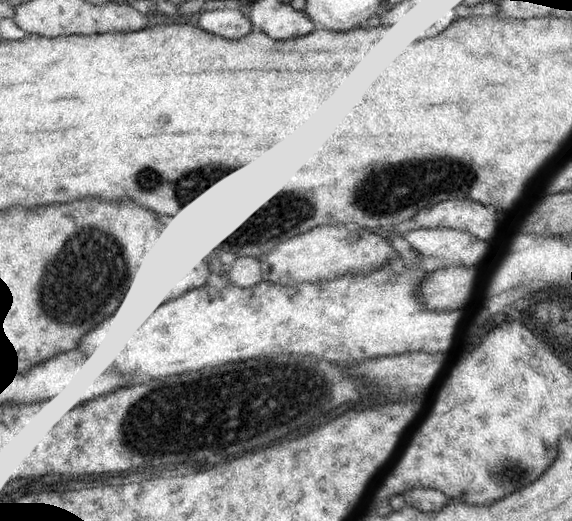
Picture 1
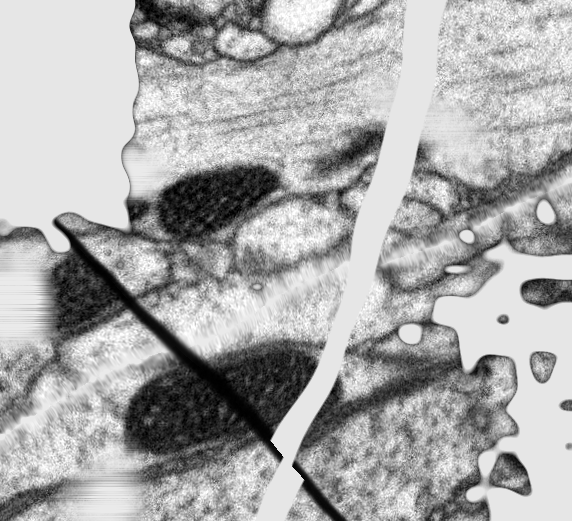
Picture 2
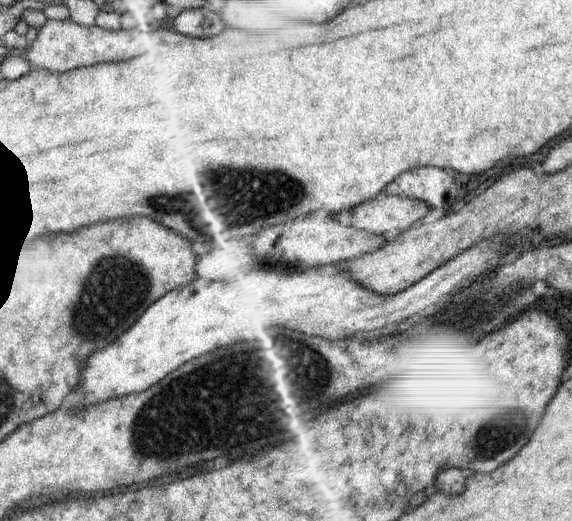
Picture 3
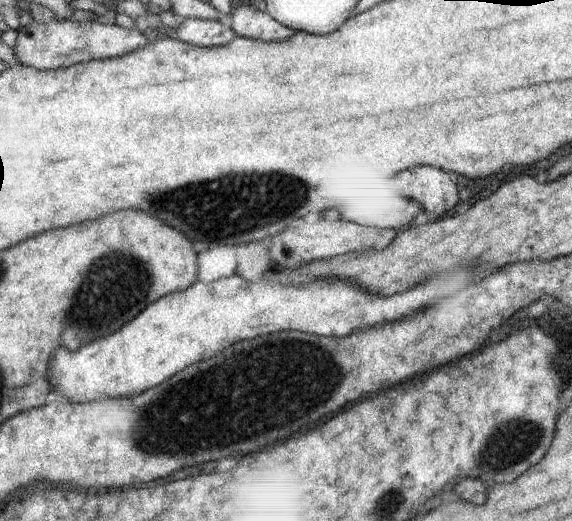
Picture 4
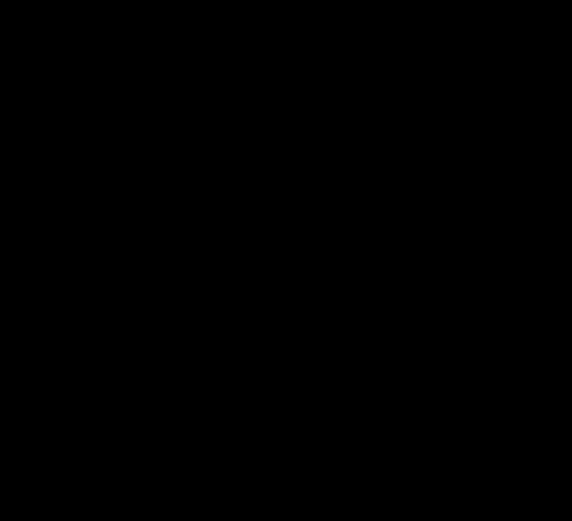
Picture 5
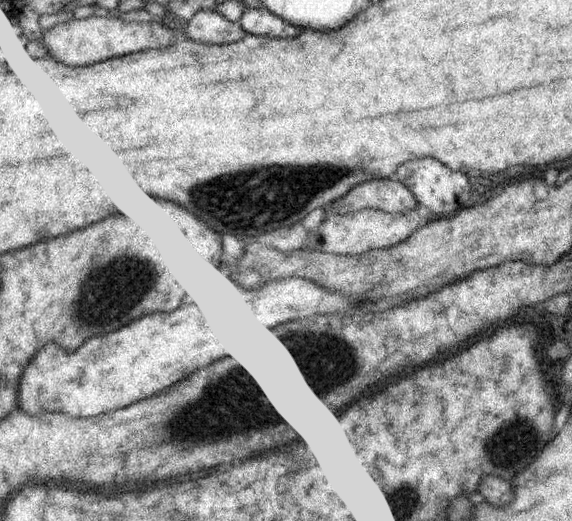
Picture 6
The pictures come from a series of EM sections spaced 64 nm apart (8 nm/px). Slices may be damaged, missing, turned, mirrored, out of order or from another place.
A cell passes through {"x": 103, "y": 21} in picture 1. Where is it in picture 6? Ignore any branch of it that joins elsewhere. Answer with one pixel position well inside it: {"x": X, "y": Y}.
{"x": 74, "y": 43}

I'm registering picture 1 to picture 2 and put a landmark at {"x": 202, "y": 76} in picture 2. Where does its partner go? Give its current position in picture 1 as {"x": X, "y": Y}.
{"x": 236, "y": 51}

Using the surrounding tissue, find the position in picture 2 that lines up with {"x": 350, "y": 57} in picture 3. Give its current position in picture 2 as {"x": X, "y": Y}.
{"x": 335, "y": 73}

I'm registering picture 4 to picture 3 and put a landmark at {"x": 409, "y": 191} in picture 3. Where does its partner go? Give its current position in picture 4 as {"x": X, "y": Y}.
{"x": 408, "y": 188}

